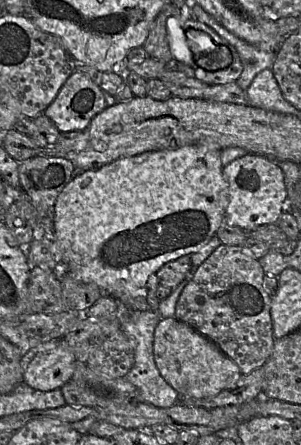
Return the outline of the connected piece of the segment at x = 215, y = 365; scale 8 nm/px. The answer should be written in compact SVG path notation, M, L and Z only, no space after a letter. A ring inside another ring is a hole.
M161 318L154 332L155 364L164 380L180 395L180 401L213 397L235 385L242 373L239 366L210 339L176 318Z

